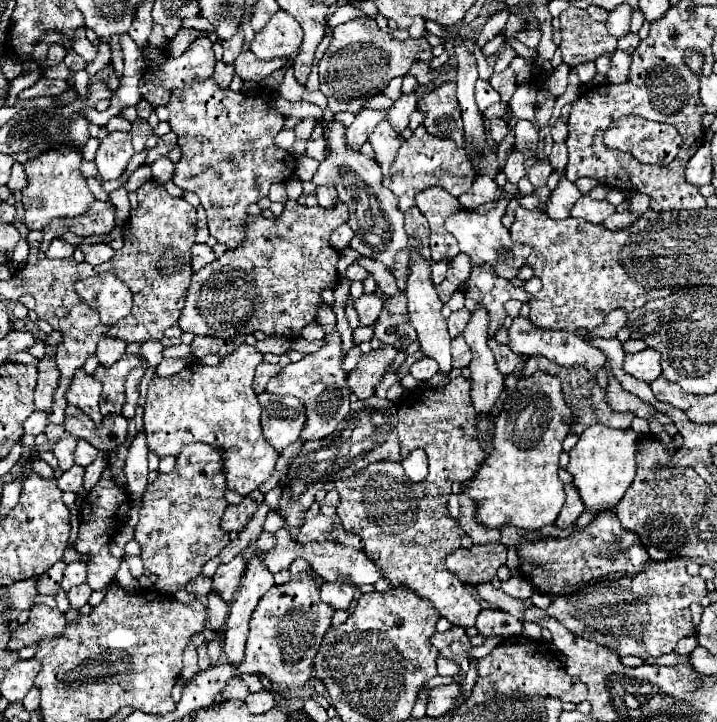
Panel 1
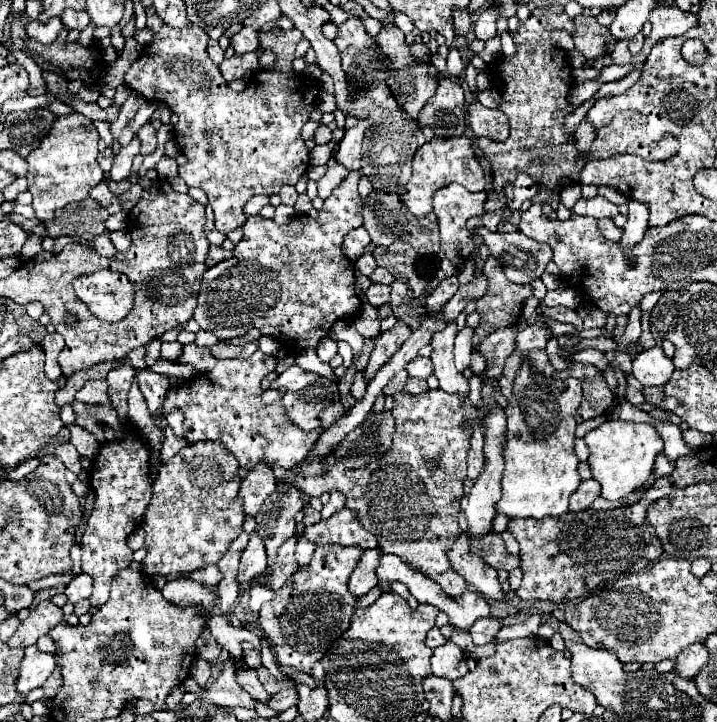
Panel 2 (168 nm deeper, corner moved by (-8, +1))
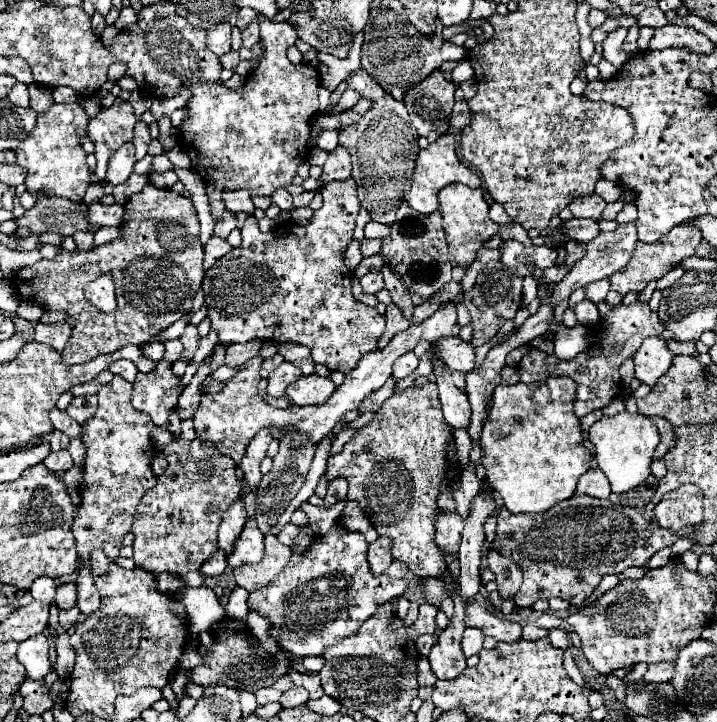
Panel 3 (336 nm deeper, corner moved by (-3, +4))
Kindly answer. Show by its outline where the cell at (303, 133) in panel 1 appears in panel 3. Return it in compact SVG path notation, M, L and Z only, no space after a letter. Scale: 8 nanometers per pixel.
M324 130L314 138L314 146L332 152L338 146L338 132L336 130Z

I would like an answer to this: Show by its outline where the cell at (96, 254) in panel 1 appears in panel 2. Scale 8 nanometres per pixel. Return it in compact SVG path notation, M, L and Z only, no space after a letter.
M103 233L103 235L95 237L95 239L91 239L89 243L91 243L91 245L93 245L93 249L95 249L99 255L103 255L103 257L115 257L115 253L117 253L107 233Z

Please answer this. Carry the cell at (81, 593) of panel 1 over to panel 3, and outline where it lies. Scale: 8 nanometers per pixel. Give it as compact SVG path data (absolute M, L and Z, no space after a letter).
M74 606L74 608L70 608L70 610L60 610L60 618L58 618L58 634L60 632L64 632L64 630L68 630L76 620L78 620L78 616L80 616L80 610Z

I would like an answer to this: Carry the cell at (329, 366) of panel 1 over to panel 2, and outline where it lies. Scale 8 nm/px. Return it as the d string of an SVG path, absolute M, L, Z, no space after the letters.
M291 365L287 371L283 371L275 381L271 381L271 389L279 389L279 391L297 391L301 387L311 385L313 381L317 381L319 375L303 371L299 365Z

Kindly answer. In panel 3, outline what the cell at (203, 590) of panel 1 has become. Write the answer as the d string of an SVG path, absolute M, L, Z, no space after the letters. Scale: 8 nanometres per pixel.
M218 550L214 556L210 556L202 566L200 566L200 574L204 576L218 576L222 574L226 568L226 554L222 550Z

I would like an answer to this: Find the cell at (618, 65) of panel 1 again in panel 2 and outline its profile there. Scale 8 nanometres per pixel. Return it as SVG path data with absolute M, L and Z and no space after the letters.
M617 41L613 51L611 51L611 59L615 65L625 65L631 61L631 53L629 53L629 45L627 41Z

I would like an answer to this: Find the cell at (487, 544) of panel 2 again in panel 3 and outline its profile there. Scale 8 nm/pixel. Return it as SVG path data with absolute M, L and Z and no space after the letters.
M488 550L486 562L488 562L488 568L496 574L500 596L502 598L514 596L522 584L522 572L520 572L518 564L512 558L502 556L496 550Z

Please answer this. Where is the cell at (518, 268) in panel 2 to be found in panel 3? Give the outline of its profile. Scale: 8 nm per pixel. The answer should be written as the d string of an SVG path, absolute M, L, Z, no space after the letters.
M502 240L500 246L500 262L514 268L516 276L534 274L534 270L542 270L554 266L556 248L550 246L524 246L516 240Z

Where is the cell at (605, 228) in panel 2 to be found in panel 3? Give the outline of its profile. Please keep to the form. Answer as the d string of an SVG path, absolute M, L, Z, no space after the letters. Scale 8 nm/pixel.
M568 220L561 225L564 236L570 236L570 240L576 240L576 242L590 242L596 234L600 234L600 228L598 228L598 222L594 220Z

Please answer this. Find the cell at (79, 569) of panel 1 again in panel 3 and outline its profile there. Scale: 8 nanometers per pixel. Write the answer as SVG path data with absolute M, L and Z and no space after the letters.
M70 582L70 584L60 584L58 586L58 592L56 592L56 604L66 610L66 608L72 608L76 604L76 584Z

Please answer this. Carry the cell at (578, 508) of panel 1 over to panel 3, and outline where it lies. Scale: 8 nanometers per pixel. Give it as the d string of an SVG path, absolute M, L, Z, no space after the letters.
M588 470L586 474L580 476L578 486L576 486L576 494L586 494L592 498L608 498L610 496L610 484L606 480L606 476L602 472L596 470Z

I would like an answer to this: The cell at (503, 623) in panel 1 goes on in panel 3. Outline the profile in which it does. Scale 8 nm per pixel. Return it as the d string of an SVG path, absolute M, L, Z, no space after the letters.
M466 628L464 636L462 636L462 650L466 656L474 656L482 650L482 642L484 642L484 634L478 628Z

